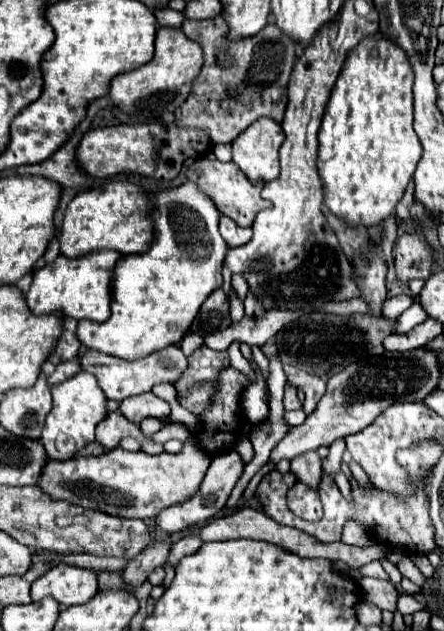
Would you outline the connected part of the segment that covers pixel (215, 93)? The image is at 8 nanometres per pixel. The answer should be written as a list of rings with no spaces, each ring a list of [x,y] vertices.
[[[221,16],[211,20],[185,20],[181,30],[203,48],[203,66],[191,86],[191,94],[175,110],[177,126],[203,130],[211,144],[229,144],[261,116],[275,122],[283,120],[289,74],[295,64],[295,42],[283,36],[273,24],[267,24],[251,38],[229,42],[225,38],[227,26]]]

